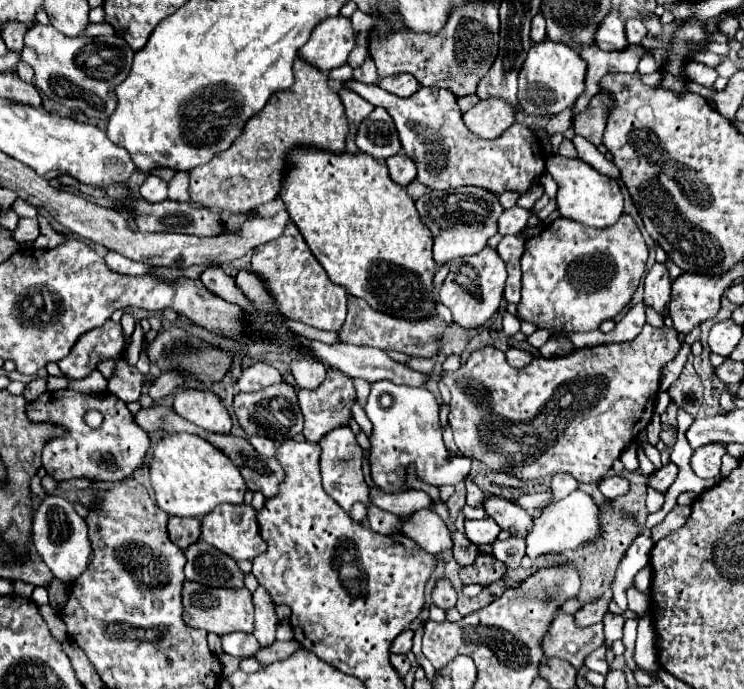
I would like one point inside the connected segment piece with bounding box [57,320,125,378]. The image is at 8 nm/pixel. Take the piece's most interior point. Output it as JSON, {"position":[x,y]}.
{"position":[106,342]}

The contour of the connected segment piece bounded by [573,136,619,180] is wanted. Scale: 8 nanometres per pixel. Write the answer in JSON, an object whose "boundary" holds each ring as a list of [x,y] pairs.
{"boundary":[[[575,136],[575,138],[573,138],[573,144],[575,144],[575,148],[577,148],[577,152],[579,152],[579,158],[581,158],[583,162],[591,164],[597,172],[603,172],[603,174],[607,174],[607,176],[611,176],[611,178],[615,178],[615,180],[619,178],[617,166],[611,164],[589,140],[585,140],[585,138],[581,138],[581,136]]]}

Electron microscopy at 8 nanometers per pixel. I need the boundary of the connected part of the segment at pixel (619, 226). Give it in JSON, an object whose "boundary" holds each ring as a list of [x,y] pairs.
{"boundary":[[[621,214],[613,226],[603,230],[557,218],[541,234],[525,242],[519,318],[551,332],[597,330],[603,320],[615,318],[629,304],[645,274],[647,256],[649,248],[629,214]]]}

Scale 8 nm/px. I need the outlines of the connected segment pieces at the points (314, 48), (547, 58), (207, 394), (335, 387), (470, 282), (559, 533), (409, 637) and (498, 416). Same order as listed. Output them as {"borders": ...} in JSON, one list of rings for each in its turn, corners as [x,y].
{"borders":[[[[335,16],[321,20],[311,32],[307,44],[299,50],[299,58],[319,70],[333,70],[347,62],[349,52],[355,46],[355,32],[351,20]]],[[[551,40],[531,44],[525,64],[519,72],[519,106],[535,114],[559,114],[565,108],[571,108],[585,90],[585,60],[565,44]]],[[[189,388],[179,390],[173,400],[173,410],[181,418],[209,432],[227,434],[231,430],[229,412],[219,400],[219,396],[213,394],[211,390],[189,390]]],[[[327,366],[327,378],[317,390],[299,390],[299,408],[305,418],[305,428],[303,428],[305,440],[319,442],[331,430],[341,428],[341,426],[349,426],[349,422],[353,420],[351,406],[355,400],[357,400],[357,394],[355,394],[355,386],[353,386],[351,376],[345,376],[345,372]]],[[[487,246],[479,254],[451,260],[449,266],[451,266],[451,274],[445,278],[439,290],[441,302],[453,312],[453,320],[463,328],[477,328],[485,324],[497,312],[499,302],[503,298],[503,288],[507,280],[505,262],[499,258],[497,250]]],[[[575,490],[565,500],[543,508],[541,516],[535,518],[533,532],[525,540],[527,542],[527,556],[533,560],[533,558],[547,554],[547,552],[577,550],[577,548],[585,546],[587,542],[593,542],[601,534],[603,534],[603,530],[601,530],[601,520],[599,520],[599,506],[593,502],[593,498],[589,494],[585,494],[583,490]]],[[[405,630],[401,632],[401,636],[397,636],[397,640],[393,640],[393,648],[391,652],[401,652],[401,654],[407,654],[413,646],[413,630]]],[[[645,324],[643,332],[631,340],[631,342],[623,342],[623,344],[603,344],[603,346],[591,346],[591,348],[581,348],[581,350],[573,350],[567,356],[559,356],[559,358],[535,358],[529,366],[525,366],[523,370],[515,370],[507,364],[505,354],[495,348],[495,346],[485,346],[477,352],[473,352],[469,356],[469,360],[457,370],[457,372],[443,372],[443,382],[447,384],[447,388],[451,390],[451,412],[449,412],[449,424],[451,430],[455,434],[455,444],[459,448],[459,452],[467,458],[475,458],[481,460],[483,464],[487,464],[491,470],[495,472],[505,472],[511,476],[517,476],[519,480],[539,480],[539,478],[549,478],[561,472],[571,474],[575,480],[583,482],[583,484],[599,484],[607,472],[611,470],[613,462],[619,460],[621,452],[637,438],[637,434],[641,430],[647,428],[647,424],[653,418],[655,412],[655,398],[659,392],[659,384],[661,384],[661,374],[667,362],[671,362],[677,356],[679,350],[679,340],[677,340],[677,330],[673,328],[653,328],[649,324]]]]}

